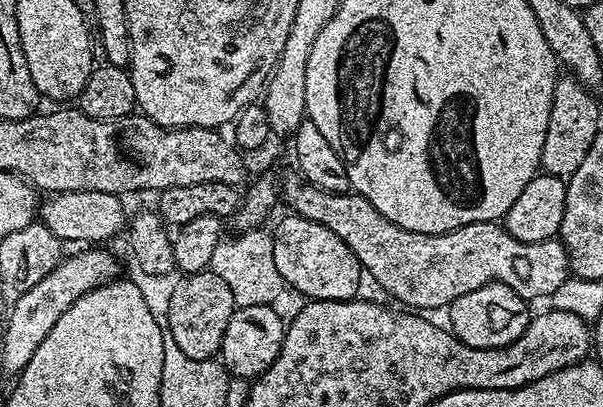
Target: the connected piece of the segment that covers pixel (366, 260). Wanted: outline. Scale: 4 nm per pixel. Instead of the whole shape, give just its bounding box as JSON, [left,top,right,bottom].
[281,173,571,313]

